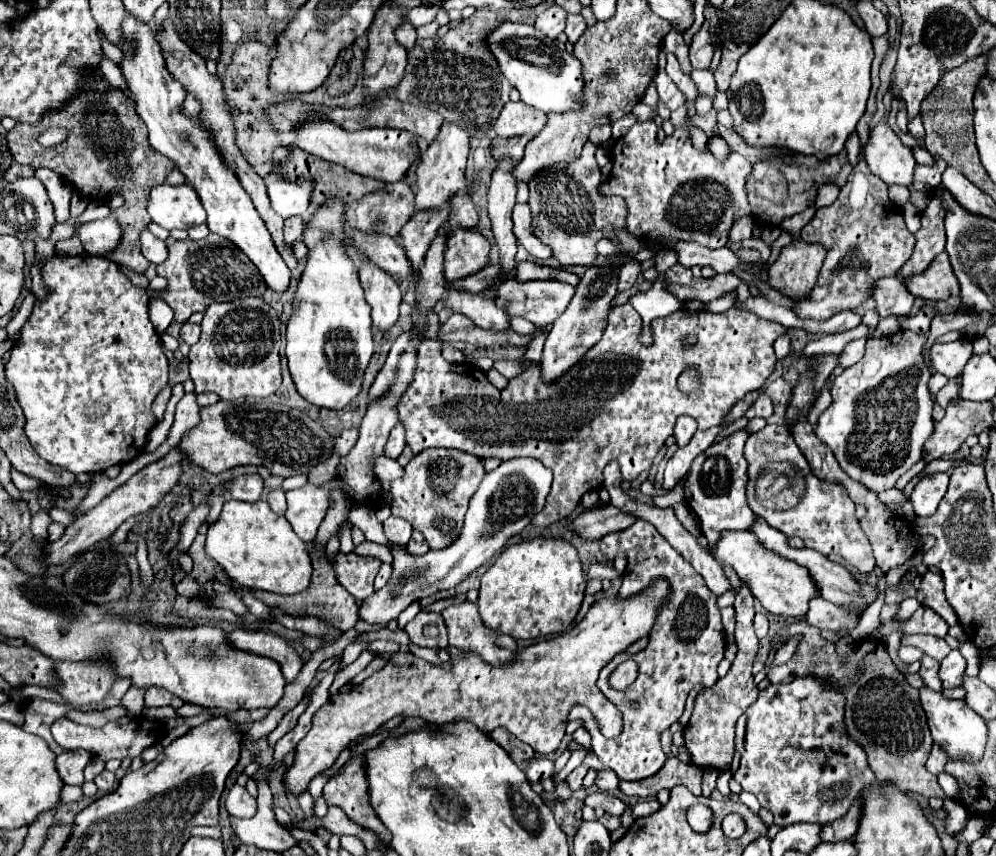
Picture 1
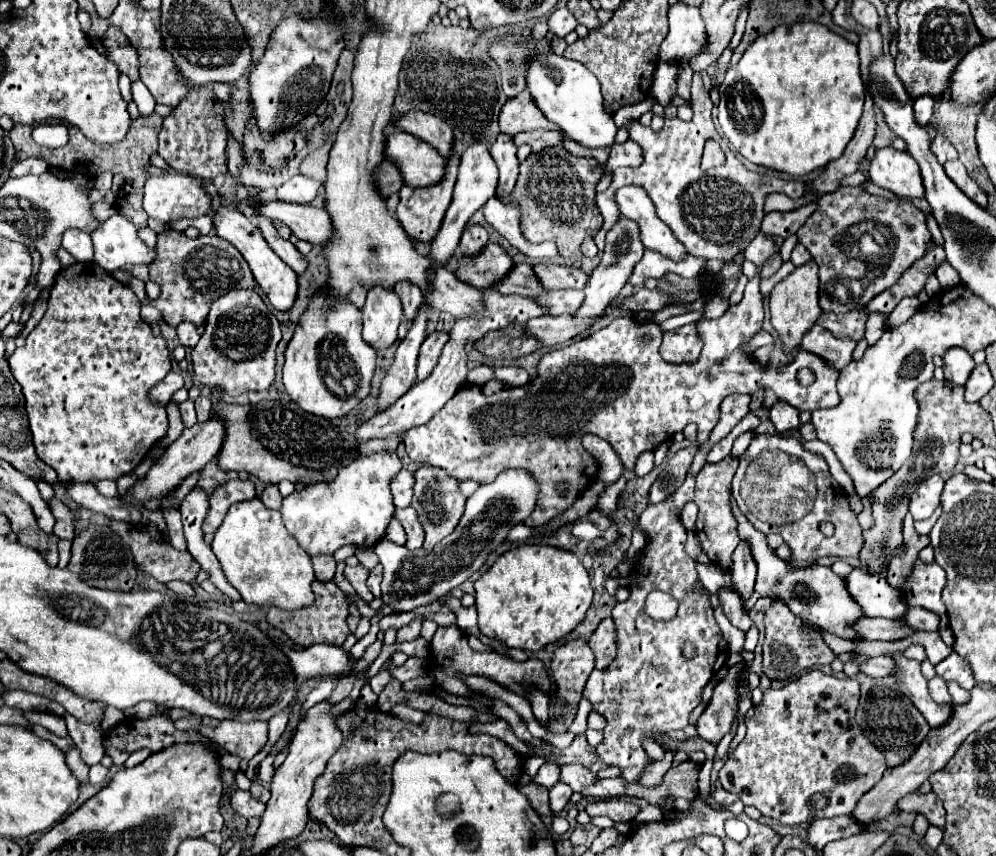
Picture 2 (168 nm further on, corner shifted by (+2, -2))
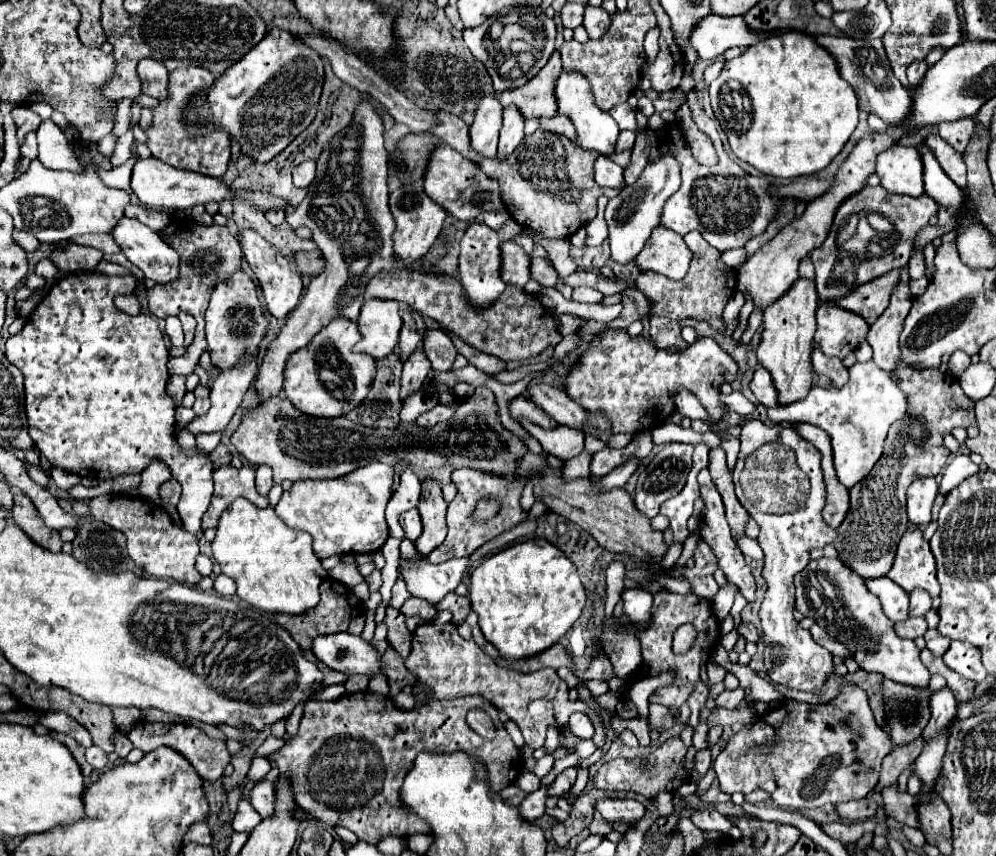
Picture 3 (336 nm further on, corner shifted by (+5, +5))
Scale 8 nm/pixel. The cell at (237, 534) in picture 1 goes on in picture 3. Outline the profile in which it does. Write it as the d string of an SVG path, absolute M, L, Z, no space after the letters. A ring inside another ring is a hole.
M236 499L220 517L216 539L212 541L214 561L218 561L224 575L232 577L238 585L238 597L256 609L268 613L304 613L318 605L320 593L318 585L326 579L328 571L322 567L320 559L312 551L312 537L304 531L294 531L276 517L272 507L256 507L248 499Z

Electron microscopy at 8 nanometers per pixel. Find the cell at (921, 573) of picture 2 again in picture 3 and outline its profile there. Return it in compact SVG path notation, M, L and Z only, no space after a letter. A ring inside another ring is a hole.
M922 529L904 533L898 543L894 565L888 577L898 583L906 593L924 589L930 597L940 595L940 583L936 577L936 563L928 541L922 537Z

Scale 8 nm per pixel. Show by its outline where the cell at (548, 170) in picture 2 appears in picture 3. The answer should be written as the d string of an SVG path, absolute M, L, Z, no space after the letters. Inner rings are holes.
M438 111L430 135L442 139L442 143L478 163L490 179L498 181L502 201L514 221L542 233L546 239L568 239L574 235L582 225L596 217L596 199L610 193L610 189L604 189L594 181L594 161L598 153L586 151L576 141L556 137L554 133L534 131L530 137L524 137L520 149L516 149L508 161L484 159L478 153L472 153L468 125L452 113Z

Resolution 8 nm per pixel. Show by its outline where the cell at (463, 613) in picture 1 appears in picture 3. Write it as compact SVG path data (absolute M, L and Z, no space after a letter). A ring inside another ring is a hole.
M424 623L414 631L412 637L412 651L408 659L404 661L406 667L420 677L420 683L414 687L414 695L424 687L430 691L430 699L456 699L466 695L478 695L482 693L496 709L504 711L516 725L520 727L524 741L528 747L538 749L544 745L546 727L558 727L564 729L568 717L574 711L588 713L594 723L594 737L592 741L602 747L606 743L606 729L604 719L600 711L588 711L584 703L570 703L568 697L568 685L564 679L558 677L556 669L540 669L534 673L520 673L508 667L496 665L494 659L490 659L482 649L470 639L462 639L458 633L458 625L444 623L444 625L432 625Z

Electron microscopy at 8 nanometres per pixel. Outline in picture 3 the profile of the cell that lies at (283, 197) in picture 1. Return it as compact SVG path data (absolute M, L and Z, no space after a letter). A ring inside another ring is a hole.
M304 161L294 169L294 185L308 187L316 177L316 161Z

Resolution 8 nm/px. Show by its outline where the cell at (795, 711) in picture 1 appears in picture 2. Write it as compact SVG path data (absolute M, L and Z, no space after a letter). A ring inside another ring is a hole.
M821 670L807 672L781 690L769 688L763 696L763 704L749 708L745 714L747 734L719 770L721 786L727 792L737 794L745 806L753 806L763 816L789 826L851 814L861 796L881 780L887 768L883 752L863 736L863 730L855 722L859 692L859 682L855 678L839 678L823 674Z

